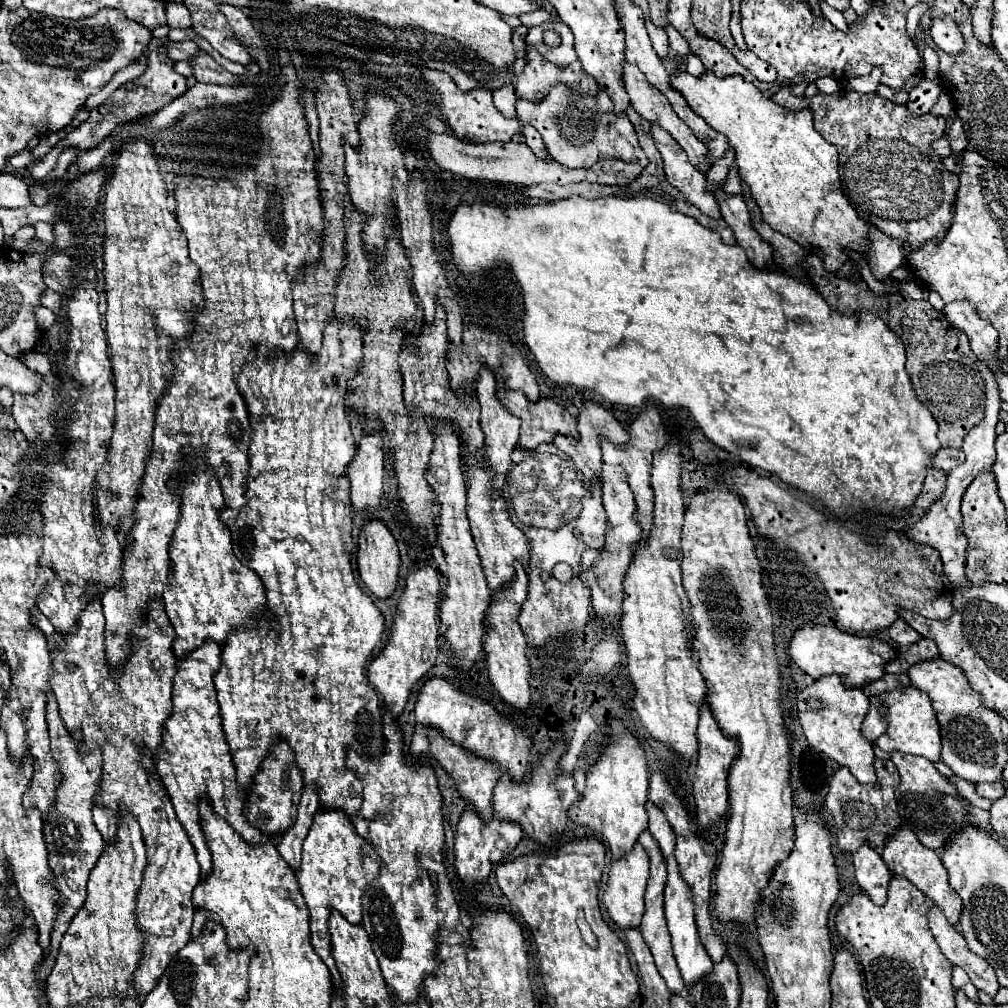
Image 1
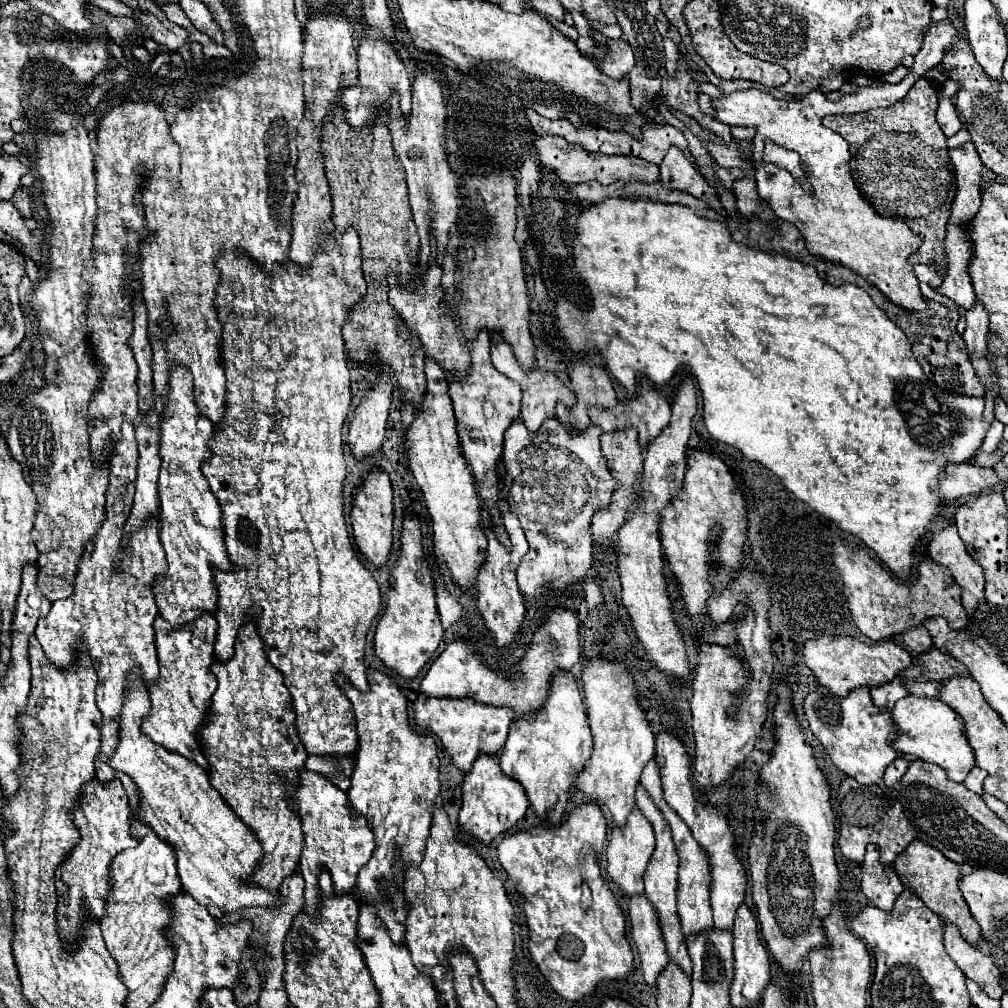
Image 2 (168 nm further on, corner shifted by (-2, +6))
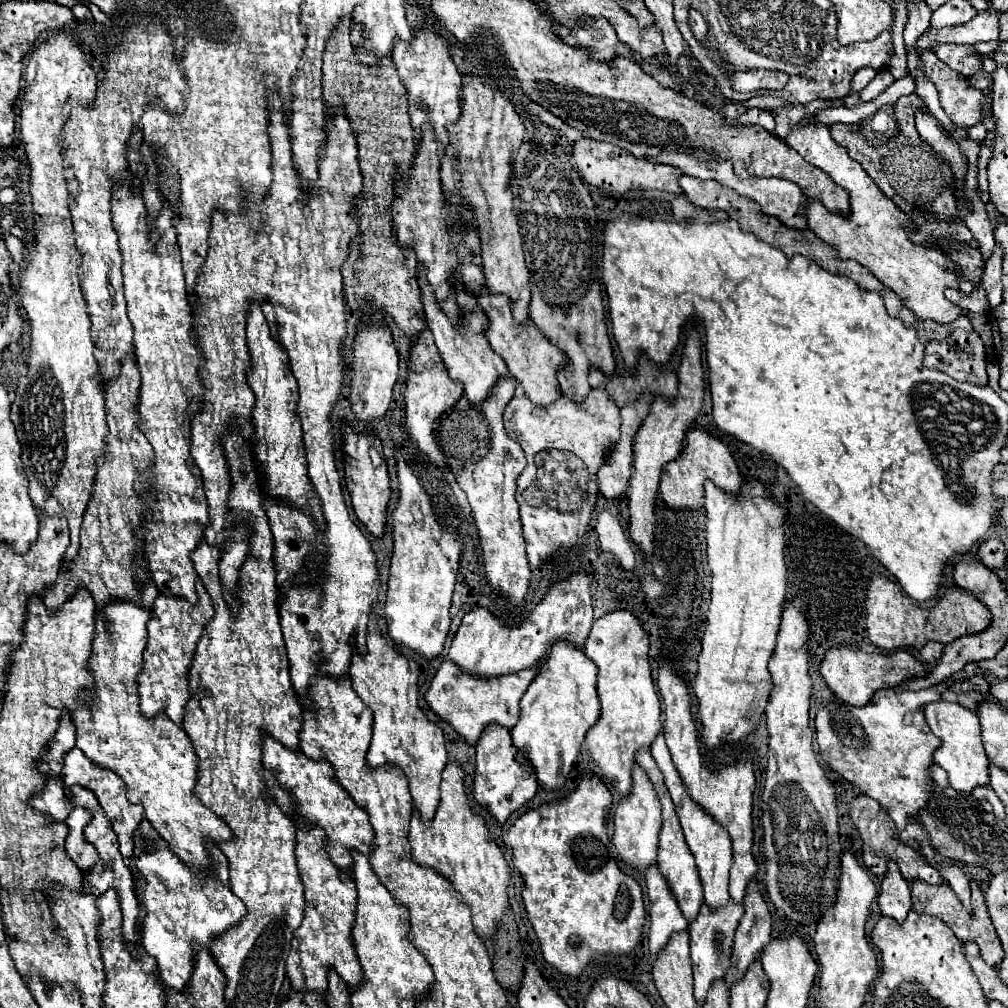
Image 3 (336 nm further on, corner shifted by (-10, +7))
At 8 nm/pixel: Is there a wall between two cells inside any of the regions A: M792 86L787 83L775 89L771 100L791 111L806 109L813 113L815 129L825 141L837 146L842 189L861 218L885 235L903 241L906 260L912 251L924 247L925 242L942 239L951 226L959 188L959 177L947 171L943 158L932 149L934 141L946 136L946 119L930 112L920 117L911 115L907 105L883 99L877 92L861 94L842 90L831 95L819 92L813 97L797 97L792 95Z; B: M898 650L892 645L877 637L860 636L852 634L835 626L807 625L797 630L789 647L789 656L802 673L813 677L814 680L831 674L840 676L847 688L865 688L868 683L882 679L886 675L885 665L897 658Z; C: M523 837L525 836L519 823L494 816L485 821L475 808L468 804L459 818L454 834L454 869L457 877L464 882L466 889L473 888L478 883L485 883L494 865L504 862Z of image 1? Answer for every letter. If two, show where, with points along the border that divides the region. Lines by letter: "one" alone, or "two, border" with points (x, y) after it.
A: one
B: one
C: one

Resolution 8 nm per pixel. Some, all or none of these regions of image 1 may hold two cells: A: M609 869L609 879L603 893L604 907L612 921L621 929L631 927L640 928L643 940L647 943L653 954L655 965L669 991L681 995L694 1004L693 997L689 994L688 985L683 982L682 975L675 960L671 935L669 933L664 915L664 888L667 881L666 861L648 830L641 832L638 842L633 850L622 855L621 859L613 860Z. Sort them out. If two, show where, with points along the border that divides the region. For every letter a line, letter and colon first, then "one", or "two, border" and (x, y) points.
A: two, border (637, 842), (645, 850), (649, 862), (649, 874), (643, 894), (643, 914), (638, 926)

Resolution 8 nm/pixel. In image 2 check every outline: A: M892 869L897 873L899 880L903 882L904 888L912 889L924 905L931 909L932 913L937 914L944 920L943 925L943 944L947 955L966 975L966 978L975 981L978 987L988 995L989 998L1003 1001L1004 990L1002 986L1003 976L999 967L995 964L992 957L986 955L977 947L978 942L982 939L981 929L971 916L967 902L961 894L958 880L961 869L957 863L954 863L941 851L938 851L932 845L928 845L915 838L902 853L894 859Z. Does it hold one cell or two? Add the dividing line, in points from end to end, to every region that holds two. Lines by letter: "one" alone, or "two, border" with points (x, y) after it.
A: two, border (944, 922), (952, 923), (965, 940), (971, 945), (976, 945)

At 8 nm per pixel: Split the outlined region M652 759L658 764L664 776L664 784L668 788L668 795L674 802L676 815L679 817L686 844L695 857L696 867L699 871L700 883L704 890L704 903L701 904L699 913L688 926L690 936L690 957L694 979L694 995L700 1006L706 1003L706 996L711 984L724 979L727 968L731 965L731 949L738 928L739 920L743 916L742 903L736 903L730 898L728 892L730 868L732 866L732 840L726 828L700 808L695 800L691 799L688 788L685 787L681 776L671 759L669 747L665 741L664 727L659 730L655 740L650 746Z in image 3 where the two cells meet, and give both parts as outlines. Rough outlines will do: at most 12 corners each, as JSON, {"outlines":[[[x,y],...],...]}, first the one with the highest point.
{"outlines":[[[664,727],[650,746],[686,844],[704,903],[727,904],[732,840],[691,799],[671,759]],[[703,903],[688,926],[694,995],[724,979],[743,904]]]}

